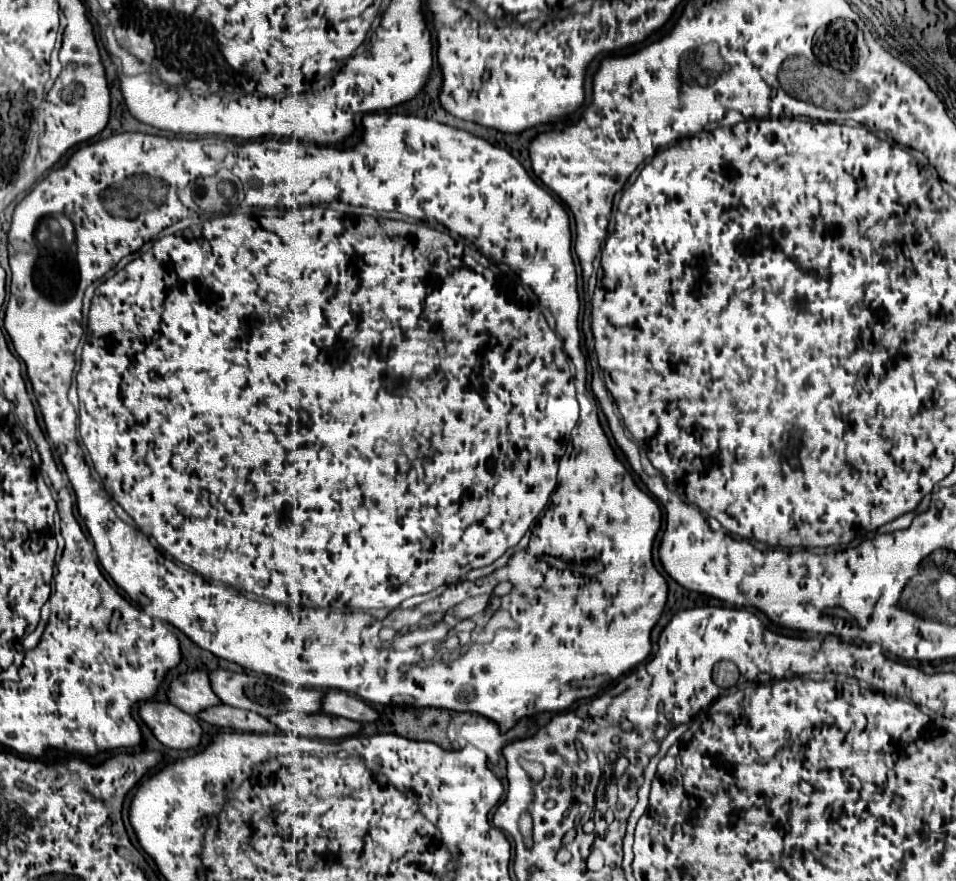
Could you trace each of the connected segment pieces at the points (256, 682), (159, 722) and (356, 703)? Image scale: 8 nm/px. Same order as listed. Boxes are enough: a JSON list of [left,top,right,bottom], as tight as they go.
[[209,670,323,716],[139,702,203,750],[323,690,379,724]]

